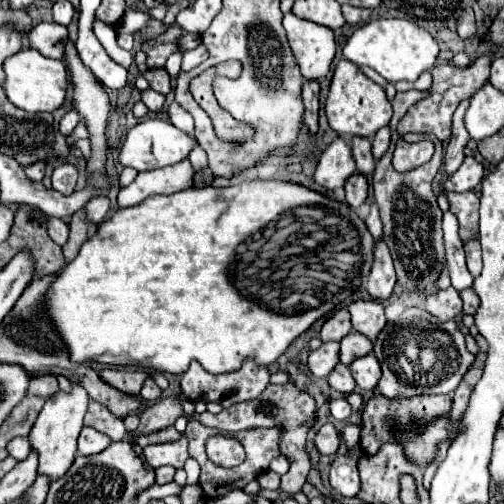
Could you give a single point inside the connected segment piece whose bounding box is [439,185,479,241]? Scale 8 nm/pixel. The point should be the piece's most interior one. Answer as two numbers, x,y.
465,205

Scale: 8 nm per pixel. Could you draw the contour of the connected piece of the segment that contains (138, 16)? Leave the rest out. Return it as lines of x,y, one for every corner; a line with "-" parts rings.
125,11
123,19
115,27
115,31
117,33
135,33
135,31
141,31
149,21
151,21
151,15
145,11

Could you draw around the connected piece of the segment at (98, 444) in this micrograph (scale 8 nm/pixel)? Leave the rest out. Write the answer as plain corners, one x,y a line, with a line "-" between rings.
83,427
81,435
79,435
79,453
81,455
95,455
95,453
103,451
109,443
111,443
111,439
107,435
99,433
97,429

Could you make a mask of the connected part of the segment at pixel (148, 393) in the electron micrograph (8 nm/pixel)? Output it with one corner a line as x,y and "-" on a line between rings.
149,377
145,383
143,383
140,395
146,401
155,401
155,399
159,399
161,397
161,389
155,385
155,381

